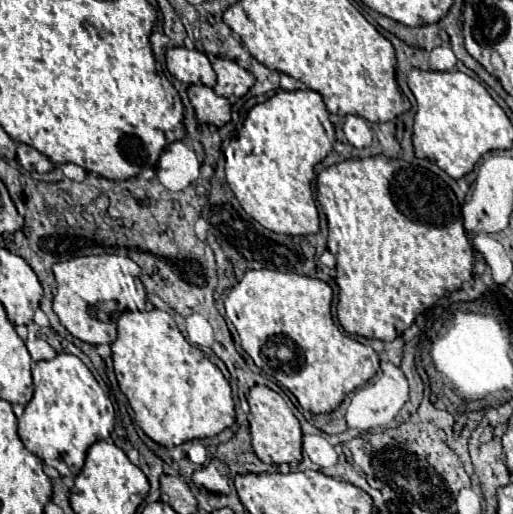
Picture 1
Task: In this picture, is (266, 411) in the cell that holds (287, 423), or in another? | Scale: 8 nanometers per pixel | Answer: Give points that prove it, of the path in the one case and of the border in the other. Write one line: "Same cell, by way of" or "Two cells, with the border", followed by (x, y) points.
Same cell, by way of (276, 423)

